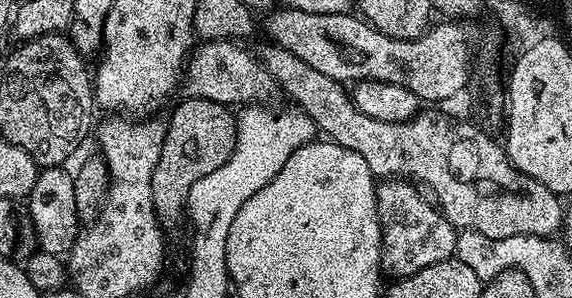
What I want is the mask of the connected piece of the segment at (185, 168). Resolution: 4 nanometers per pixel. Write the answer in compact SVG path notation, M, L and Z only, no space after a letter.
M183 98L167 120L167 133L153 170L153 202L160 221L184 219L189 190L197 178L221 170L237 146L236 113L228 105L205 98Z

